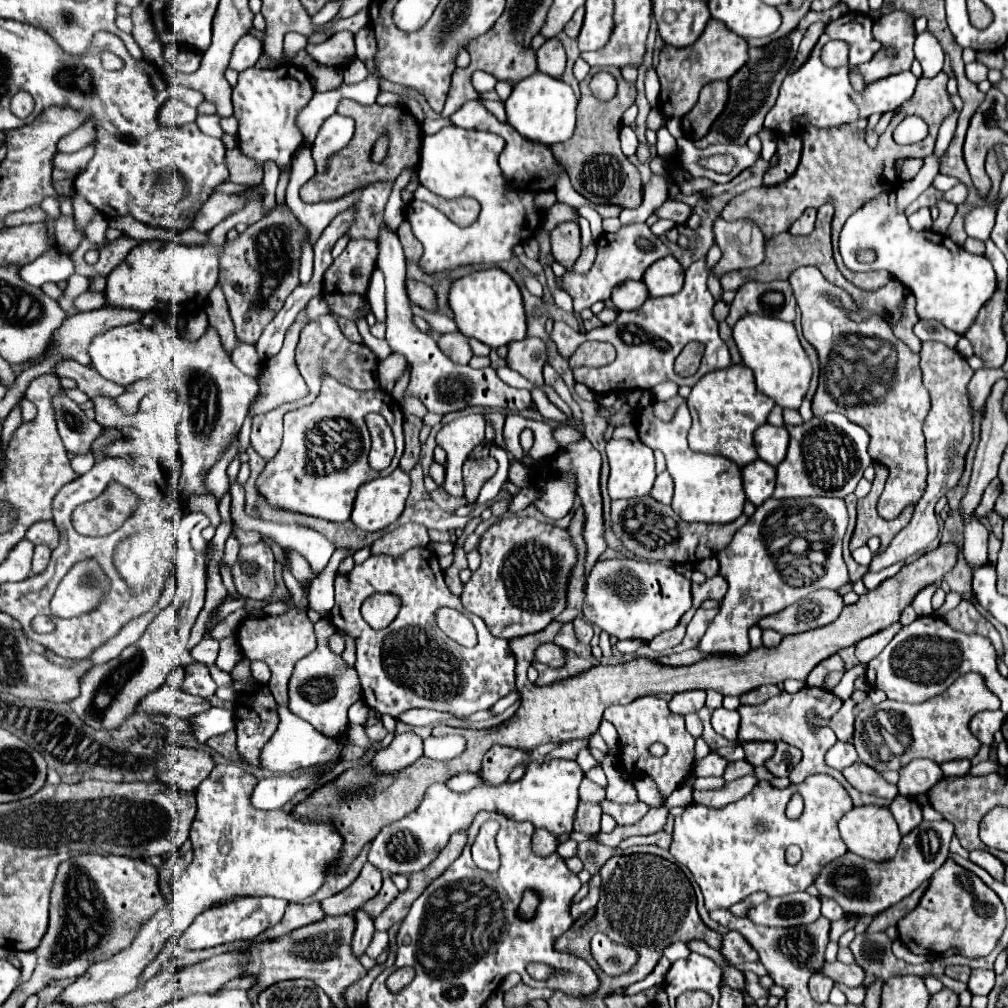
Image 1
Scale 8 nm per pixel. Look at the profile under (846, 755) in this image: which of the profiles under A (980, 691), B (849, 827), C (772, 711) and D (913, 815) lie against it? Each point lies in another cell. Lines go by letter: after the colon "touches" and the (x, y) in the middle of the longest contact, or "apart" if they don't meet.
A: touches (855, 750)
B: apart
C: touches (827, 763)
D: apart

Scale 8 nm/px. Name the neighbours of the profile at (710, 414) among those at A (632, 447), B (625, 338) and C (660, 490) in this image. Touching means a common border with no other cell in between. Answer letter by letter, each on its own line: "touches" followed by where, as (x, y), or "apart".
A: apart
B: touches (709, 372)
C: apart

